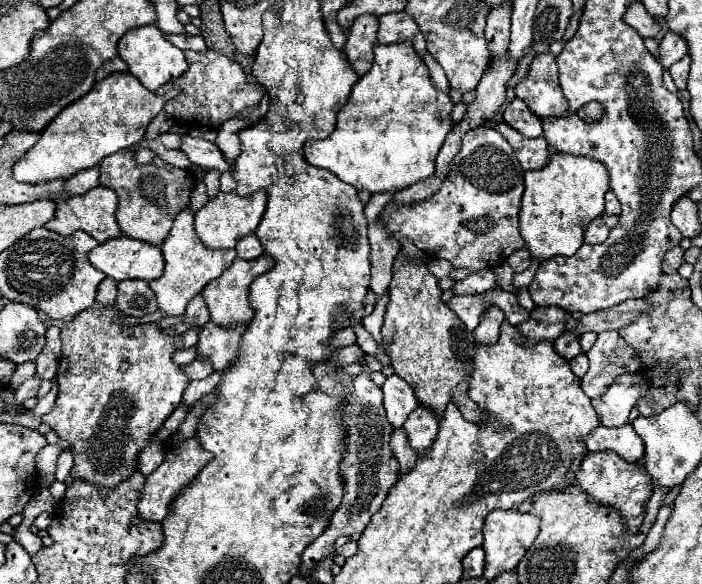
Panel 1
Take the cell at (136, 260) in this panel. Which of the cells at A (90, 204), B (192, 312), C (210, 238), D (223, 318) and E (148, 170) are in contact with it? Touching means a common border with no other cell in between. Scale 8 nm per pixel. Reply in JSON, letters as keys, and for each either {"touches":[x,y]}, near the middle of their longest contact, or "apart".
{"A":{"touches":[109,238]},"B":"apart","C":"apart","D":"apart","E":{"touches":[141,240]}}

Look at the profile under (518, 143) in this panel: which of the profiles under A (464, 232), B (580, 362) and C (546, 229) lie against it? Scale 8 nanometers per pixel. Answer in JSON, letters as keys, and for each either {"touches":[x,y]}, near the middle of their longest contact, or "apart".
{"A":{"touches":[511,148]},"B":"apart","C":{"touches":[540,167]}}

